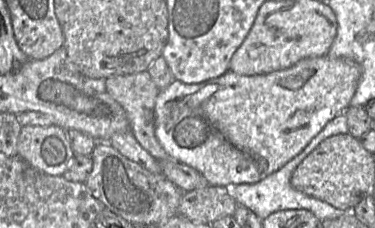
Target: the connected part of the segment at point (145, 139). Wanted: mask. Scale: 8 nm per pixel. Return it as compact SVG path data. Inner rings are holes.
M147 71L130 75L118 75L106 78L106 92L125 110L129 120L130 131L138 143L155 159L169 158L167 152L155 136L155 101L160 89L153 82Z

